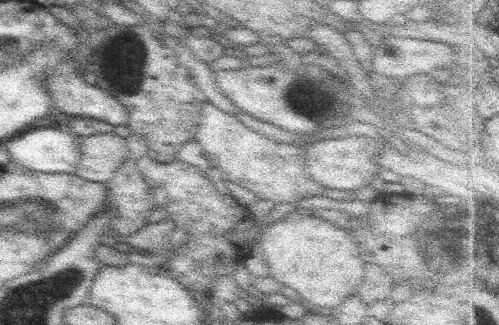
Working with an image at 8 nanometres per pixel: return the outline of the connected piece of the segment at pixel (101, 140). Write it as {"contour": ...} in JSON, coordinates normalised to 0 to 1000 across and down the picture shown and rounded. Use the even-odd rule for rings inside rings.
{"contour":[[[230,403],[168,422],[164,483],[146,532],[170,554],[210,563],[230,535],[230,526],[253,486],[261,486],[257,425],[234,415]]]}

